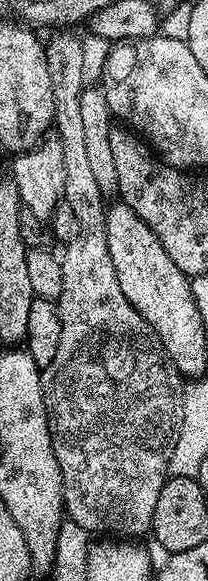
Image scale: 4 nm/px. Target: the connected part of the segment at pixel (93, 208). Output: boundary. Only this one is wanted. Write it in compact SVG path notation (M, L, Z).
M56 34L52 41L47 41L44 53L46 54L46 66L50 70L50 82L54 90L54 125L55 139L58 141L62 154L62 165L65 166L65 188L62 202L70 206L72 215L72 229L70 238L63 245L62 259L62 294L58 301L60 310L60 321L62 322L61 337L58 338L58 354L54 354L54 362L50 366L42 369L40 377L42 378L42 394L46 402L46 414L48 415L48 425L50 426L50 438L54 442L54 454L58 458L58 466L62 470L62 482L64 483L64 511L67 519L74 521L89 534L119 534L124 538L140 538L140 535L151 533L152 519L154 518L154 506L158 506L158 494L162 490L165 480L170 473L168 470L168 455L172 453L172 447L176 444L176 435L180 432L182 418L184 417L184 390L185 381L180 375L180 371L172 364L172 360L166 354L158 334L126 302L126 294L122 294L122 286L118 286L118 274L114 274L114 262L110 262L110 246L106 246L106 222L104 214L106 211L106 200L103 200L102 189L98 178L94 178L94 172L90 167L90 162L86 155L86 146L84 144L84 133L82 131L82 117L78 114L78 102L86 83L82 76L82 54L81 41L68 34Z

